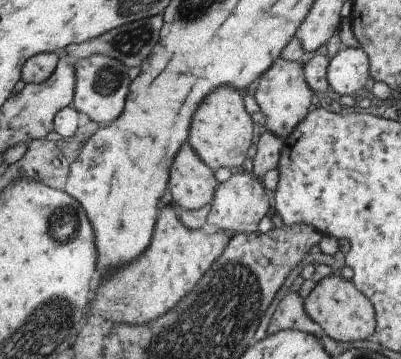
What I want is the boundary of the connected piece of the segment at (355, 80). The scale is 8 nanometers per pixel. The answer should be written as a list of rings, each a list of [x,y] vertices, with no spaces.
[[[359,47],[341,48],[330,61],[328,79],[337,97],[359,92],[370,81],[366,52]]]

